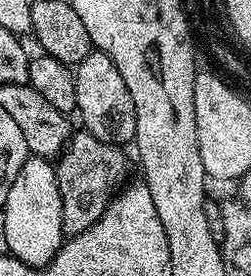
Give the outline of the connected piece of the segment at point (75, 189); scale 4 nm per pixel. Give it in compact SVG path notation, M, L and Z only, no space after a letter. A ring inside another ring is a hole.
M85 128L75 129L71 133L65 149L56 158L63 235L73 236L84 232L92 228L92 224L96 224L100 216L104 216L110 201L127 181L126 173L130 170L130 162L126 159L126 152L123 147L96 140L96 136L92 136Z

